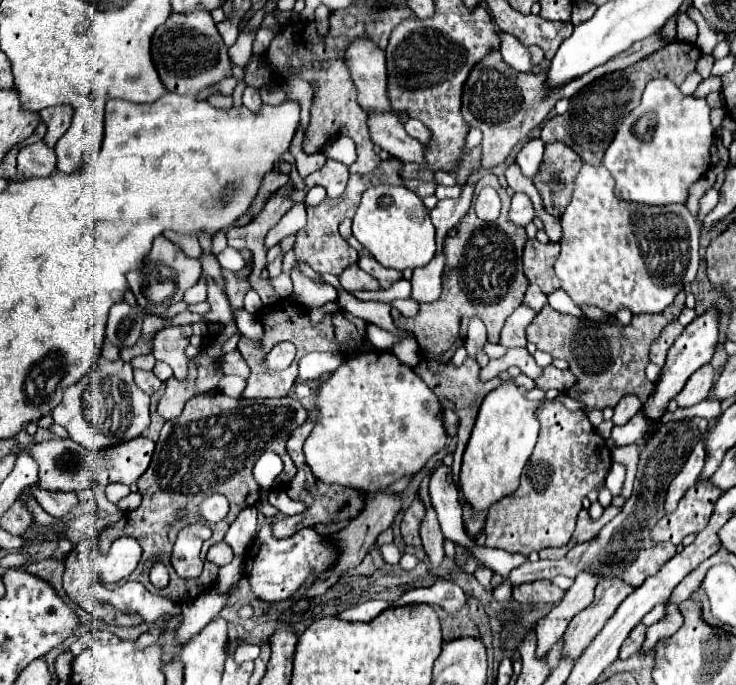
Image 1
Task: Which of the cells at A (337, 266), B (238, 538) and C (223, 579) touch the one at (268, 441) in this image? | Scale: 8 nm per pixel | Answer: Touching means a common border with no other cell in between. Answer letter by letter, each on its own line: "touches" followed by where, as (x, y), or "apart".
A: apart
B: touches (238, 514)
C: touches (215, 578)

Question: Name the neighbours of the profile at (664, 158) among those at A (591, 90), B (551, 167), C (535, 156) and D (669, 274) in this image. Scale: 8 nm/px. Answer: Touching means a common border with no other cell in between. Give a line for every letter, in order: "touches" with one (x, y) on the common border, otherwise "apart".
A: touches (634, 108)
B: apart
C: apart
D: touches (633, 200)

